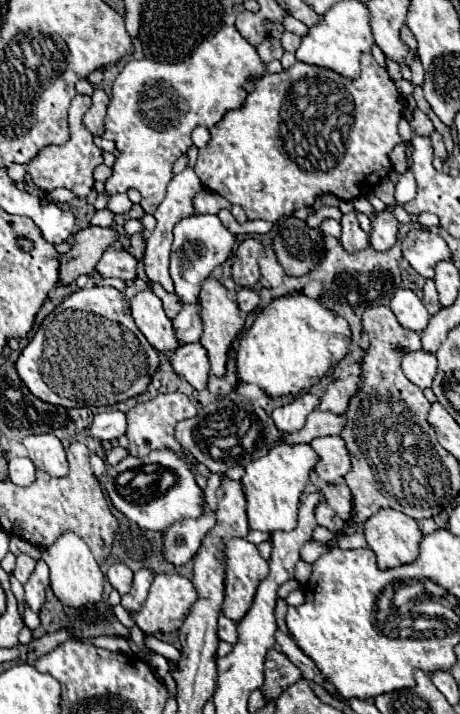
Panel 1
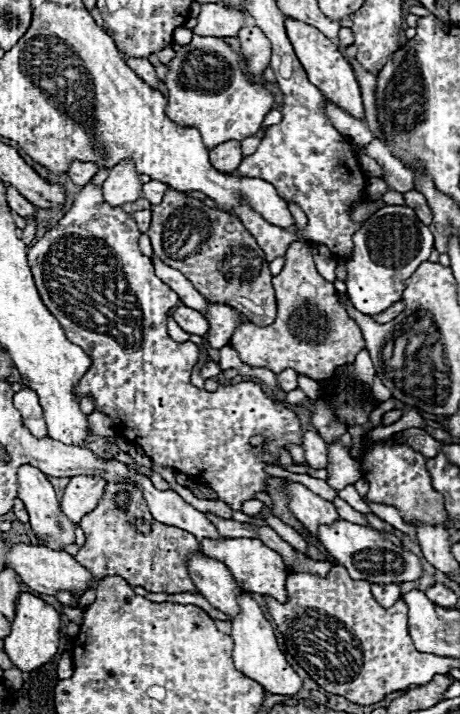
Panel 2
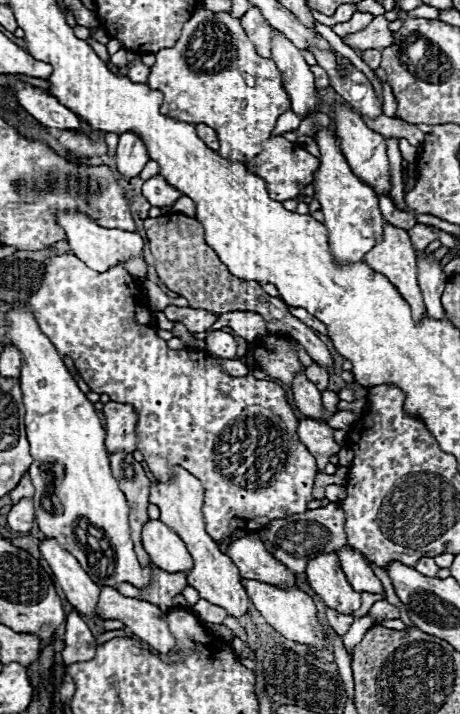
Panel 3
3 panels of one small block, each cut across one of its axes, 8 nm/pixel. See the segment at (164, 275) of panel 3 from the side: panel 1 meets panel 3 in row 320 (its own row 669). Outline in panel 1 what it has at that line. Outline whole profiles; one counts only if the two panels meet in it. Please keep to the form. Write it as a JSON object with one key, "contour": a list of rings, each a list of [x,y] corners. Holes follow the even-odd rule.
{"contour":[[[270,650],[266,654],[266,680],[262,690],[268,698],[276,698],[288,684],[294,684],[302,678],[302,672],[292,664],[282,652]]]}

